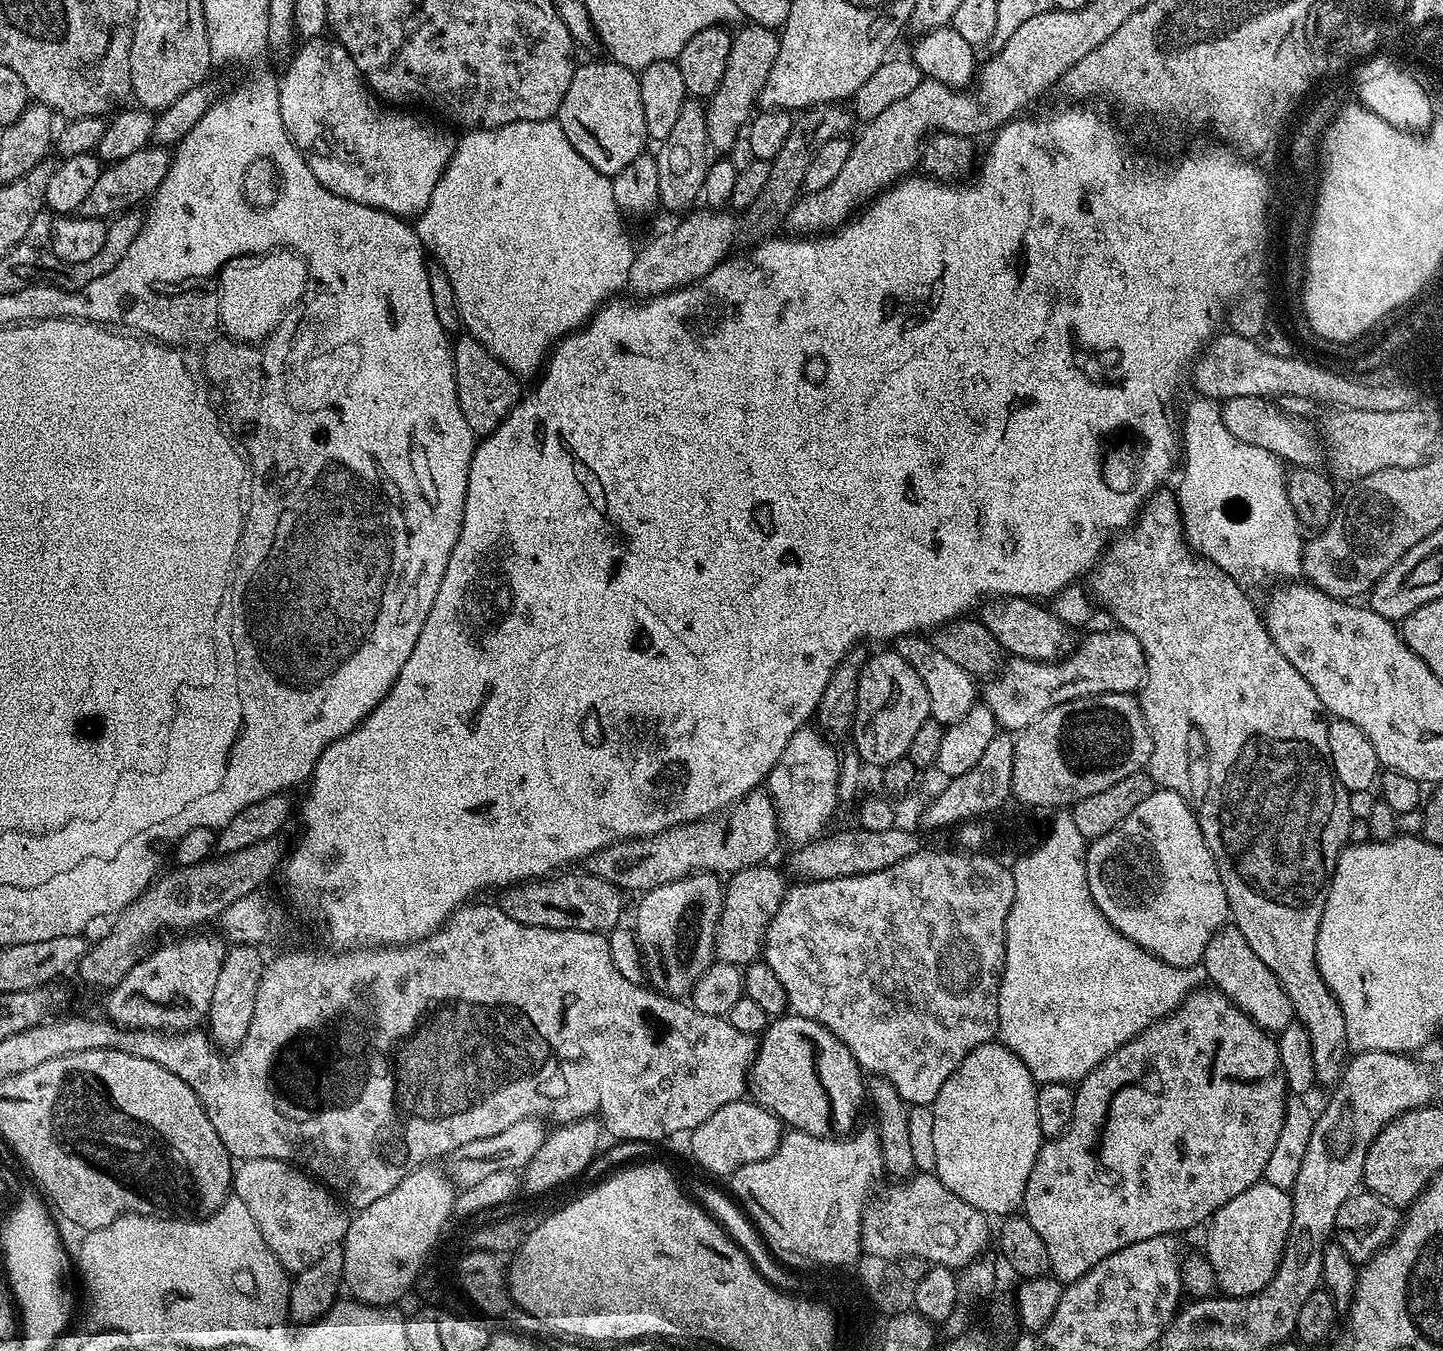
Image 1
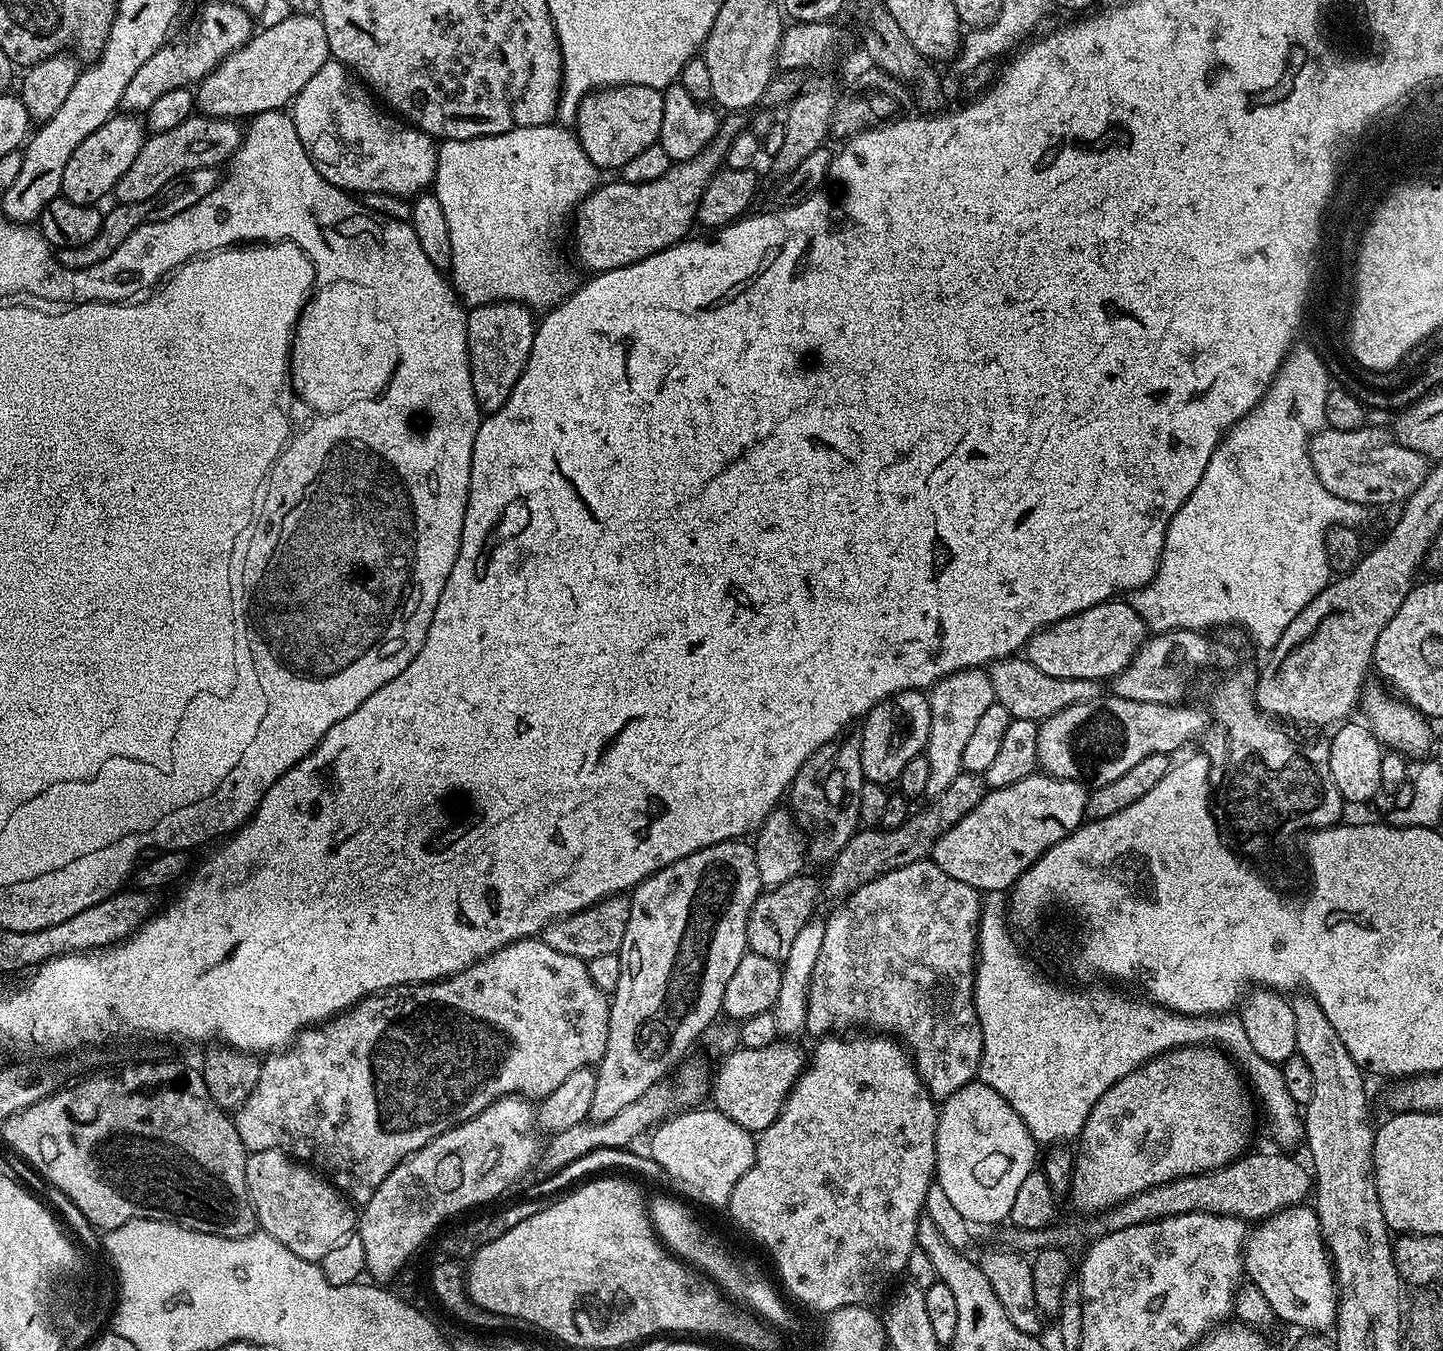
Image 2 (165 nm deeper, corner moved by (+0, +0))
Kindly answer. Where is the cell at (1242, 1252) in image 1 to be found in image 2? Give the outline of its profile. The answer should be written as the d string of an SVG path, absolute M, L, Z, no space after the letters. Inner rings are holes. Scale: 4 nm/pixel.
M1299 1206L1282 1209L1262 1219L1251 1229L1244 1245L1244 1271L1247 1279L1265 1295L1277 1321L1285 1320L1308 1334L1324 1334L1335 1325L1338 1307L1336 1274L1332 1271L1332 1258L1324 1244L1315 1207Z

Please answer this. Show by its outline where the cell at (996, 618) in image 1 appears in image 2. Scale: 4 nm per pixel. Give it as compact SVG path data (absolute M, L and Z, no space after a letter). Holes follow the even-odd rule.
M1113 598L1102 601L1098 606L1090 606L1070 618L1059 620L1057 624L1051 624L1041 632L1035 632L1026 645L1026 659L1036 664L1042 674L1050 674L1050 678L1082 678L1108 682L1130 666L1149 632L1150 629L1144 625L1143 618L1134 611L1127 599Z

